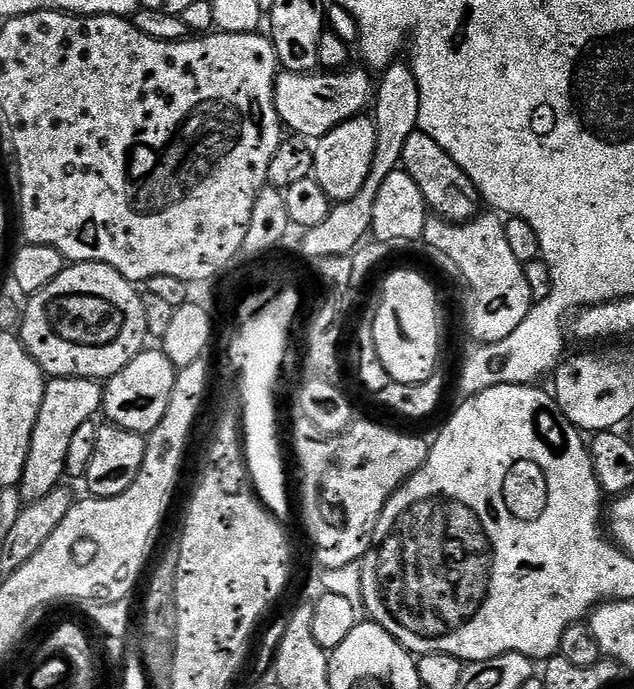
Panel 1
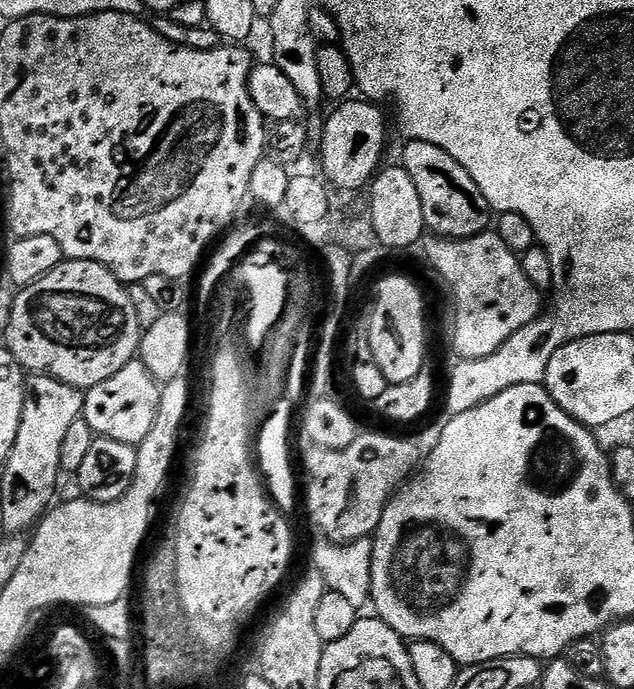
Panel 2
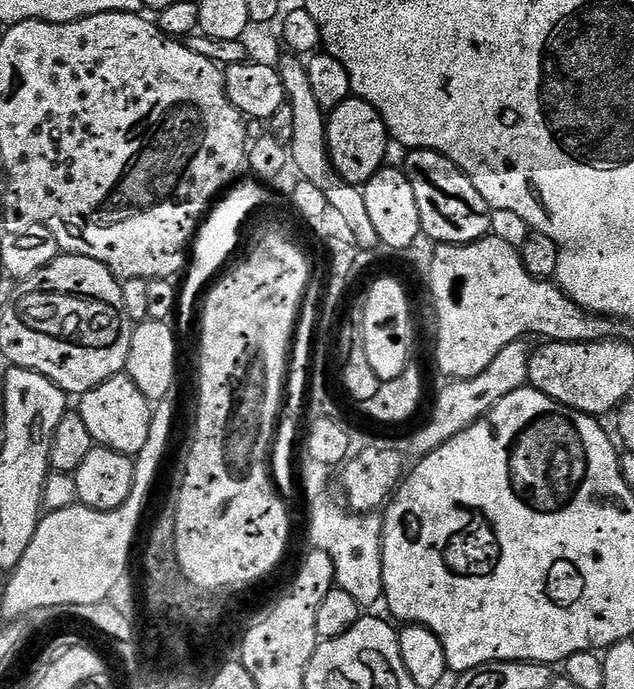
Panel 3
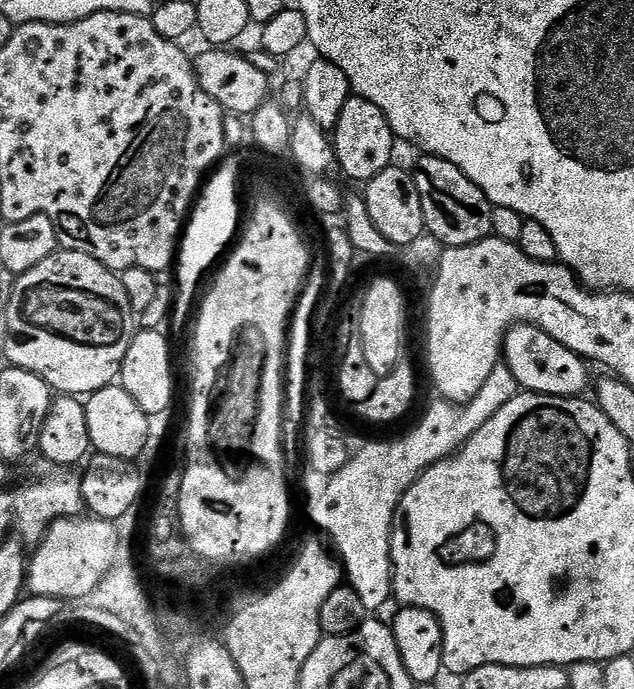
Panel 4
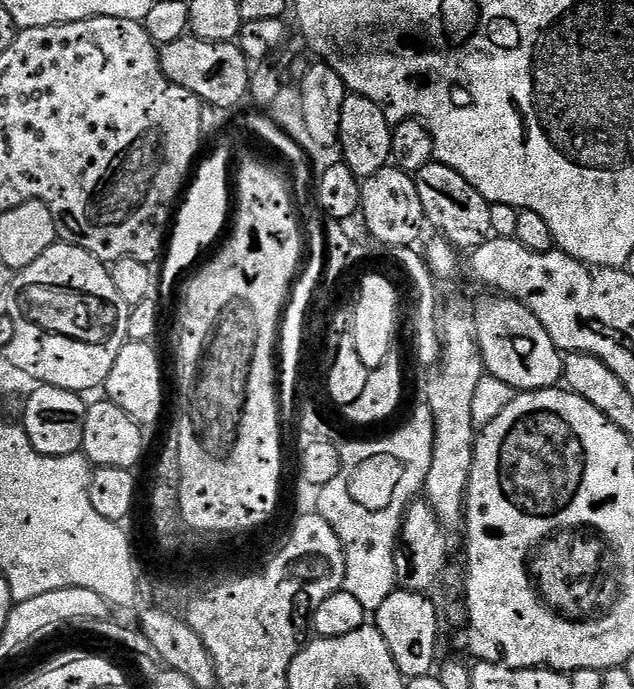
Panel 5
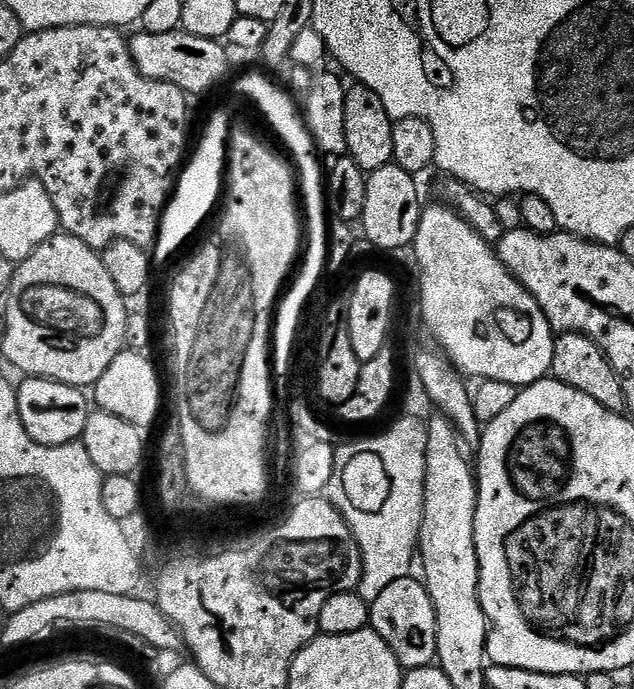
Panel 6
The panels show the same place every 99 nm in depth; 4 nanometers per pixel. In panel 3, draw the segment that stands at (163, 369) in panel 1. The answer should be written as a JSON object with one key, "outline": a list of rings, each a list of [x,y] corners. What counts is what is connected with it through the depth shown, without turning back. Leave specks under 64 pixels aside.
{"outline":[[[121,374],[102,382],[79,397],[78,404],[82,422],[86,422],[86,430],[90,430],[93,441],[99,447],[118,450],[133,458],[139,456],[150,438],[154,408],[128,375]]]}

